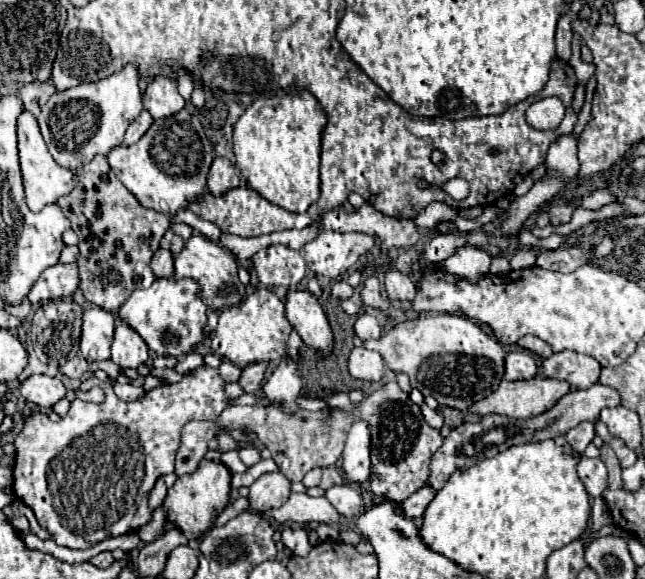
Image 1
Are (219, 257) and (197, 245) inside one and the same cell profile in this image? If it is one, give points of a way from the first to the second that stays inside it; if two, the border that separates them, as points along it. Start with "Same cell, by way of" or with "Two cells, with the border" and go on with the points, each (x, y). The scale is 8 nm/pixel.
Same cell, by way of (220, 259), (209, 259)

